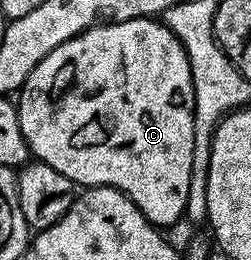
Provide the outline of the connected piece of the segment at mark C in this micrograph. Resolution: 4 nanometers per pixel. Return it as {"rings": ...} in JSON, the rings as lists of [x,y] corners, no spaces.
{"rings":[[[135,17],[130,23],[96,23],[85,33],[78,33],[74,39],[61,43],[59,49],[49,51],[29,75],[22,89],[18,90],[17,108],[21,135],[27,140],[28,150],[38,160],[49,163],[53,171],[69,175],[69,179],[79,187],[108,185],[110,189],[119,189],[145,215],[145,219],[156,227],[171,225],[174,221],[182,222],[186,211],[186,200],[189,199],[189,179],[193,162],[194,145],[194,83],[190,71],[186,49],[165,24],[157,23],[155,17]]]}

